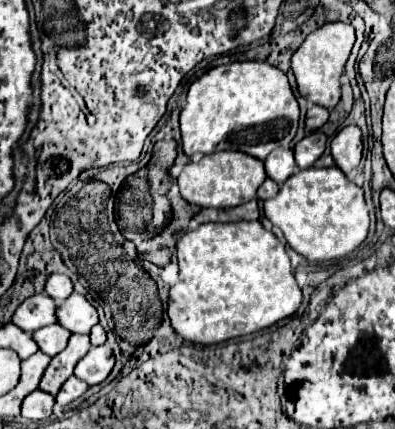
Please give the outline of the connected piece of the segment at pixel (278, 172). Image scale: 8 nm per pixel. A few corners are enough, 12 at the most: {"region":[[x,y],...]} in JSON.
{"region":[[275,148],[265,158],[265,172],[283,184],[297,172],[293,150]]}

